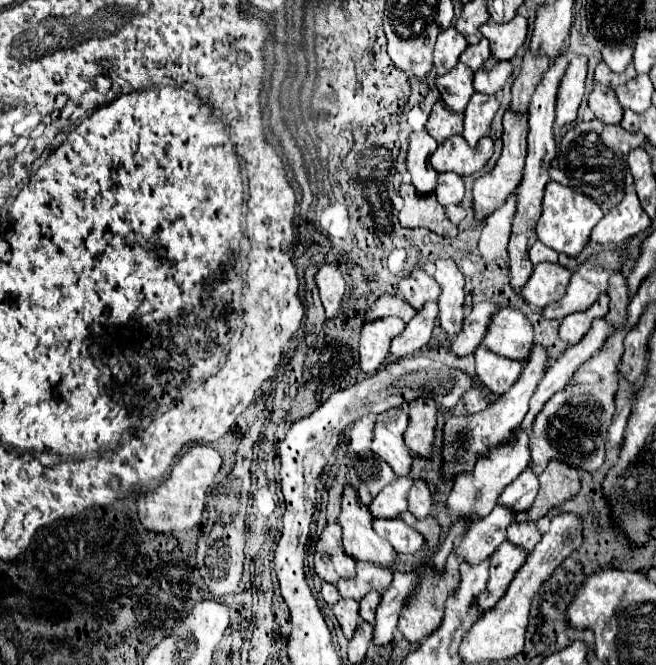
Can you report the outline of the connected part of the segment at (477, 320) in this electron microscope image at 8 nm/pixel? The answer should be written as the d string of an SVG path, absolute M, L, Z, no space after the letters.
M481 302L475 304L463 320L461 332L451 338L451 352L457 356L467 356L481 344L481 336L485 336L485 324L489 324L489 316L497 310L499 304Z

